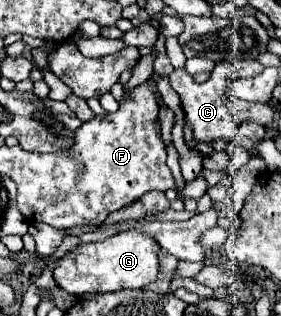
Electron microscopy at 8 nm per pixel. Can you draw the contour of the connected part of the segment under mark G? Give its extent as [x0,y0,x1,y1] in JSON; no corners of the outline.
[54,229,164,295]

